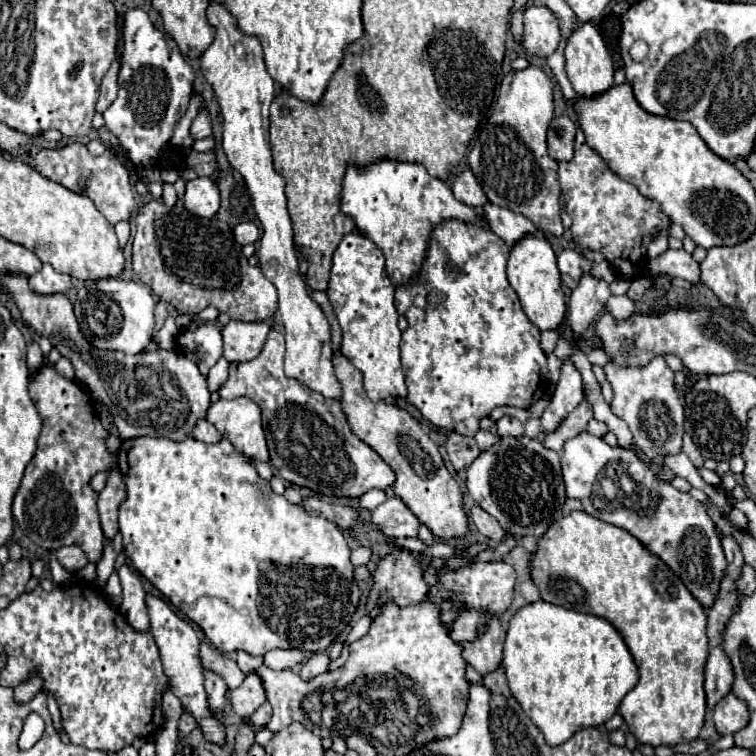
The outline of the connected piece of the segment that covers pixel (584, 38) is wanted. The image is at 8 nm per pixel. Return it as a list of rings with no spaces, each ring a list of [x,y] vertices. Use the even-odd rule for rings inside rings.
[[[583,23],[579,25],[571,39],[567,41],[565,47],[565,69],[567,69],[567,77],[575,89],[575,93],[579,97],[595,97],[601,95],[605,91],[609,91],[615,83],[613,83],[613,59],[603,43],[603,37],[599,35],[599,31],[591,25],[591,23]]]

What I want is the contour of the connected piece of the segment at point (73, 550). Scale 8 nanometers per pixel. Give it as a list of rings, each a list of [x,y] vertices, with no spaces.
[[[79,545],[61,547],[61,549],[55,551],[55,557],[57,557],[57,561],[59,561],[67,571],[71,571],[71,573],[83,569],[83,567],[89,563],[87,555],[83,553],[83,549],[81,549]]]

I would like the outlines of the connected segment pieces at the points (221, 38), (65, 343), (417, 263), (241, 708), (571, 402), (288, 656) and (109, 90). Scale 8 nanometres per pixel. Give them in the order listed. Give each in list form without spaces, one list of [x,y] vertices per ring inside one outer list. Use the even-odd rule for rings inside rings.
[[[209,1],[207,17],[215,29],[211,47],[201,55],[201,69],[205,79],[213,85],[215,97],[223,115],[223,151],[229,163],[243,175],[253,199],[255,213],[263,225],[263,237],[259,243],[259,267],[263,275],[279,291],[279,317],[285,327],[285,375],[301,381],[309,389],[323,397],[339,399],[341,387],[331,365],[329,323],[321,307],[309,297],[307,285],[299,275],[299,261],[295,257],[293,229],[285,201],[285,179],[275,171],[271,145],[269,145],[269,105],[275,97],[275,81],[265,69],[261,43],[255,35],[247,35],[239,29],[237,19],[217,1]],[[241,43],[243,55],[237,57],[235,45]]]
[[[3,273],[1,285],[15,301],[21,319],[25,319],[25,323],[31,325],[41,337],[47,337],[53,347],[71,361],[75,369],[75,381],[83,389],[87,389],[91,397],[105,403],[121,439],[167,437],[173,441],[183,441],[193,437],[197,421],[207,417],[207,411],[211,407],[211,393],[207,389],[207,381],[191,359],[183,357],[177,351],[165,349],[141,351],[133,357],[127,355],[127,359],[121,351],[93,349],[85,335],[79,331],[79,323],[73,313],[73,301],[69,299],[69,295],[39,295],[29,289],[27,277],[19,273]]]
[[[379,159],[367,165],[349,163],[341,187],[341,211],[355,221],[363,237],[383,251],[393,285],[407,283],[417,275],[425,261],[429,233],[439,221],[455,217],[465,223],[485,225],[485,219],[473,207],[457,201],[453,191],[441,179],[431,177],[423,165],[395,159]]]
[[[247,675],[245,681],[237,689],[231,689],[229,699],[231,699],[233,711],[249,721],[255,709],[261,703],[265,703],[265,691],[263,691],[261,679],[257,675]]]
[[[565,359],[561,365],[559,383],[555,385],[553,397],[541,415],[541,429],[553,431],[555,427],[559,427],[559,423],[583,401],[583,397],[585,393],[581,373],[571,359]]]
[[[273,649],[265,653],[265,665],[271,669],[297,669],[305,657],[307,655],[299,649]]]
[[[115,59],[109,67],[109,71],[105,73],[103,77],[103,83],[101,83],[101,95],[99,95],[99,101],[97,101],[97,111],[103,113],[117,97],[117,73],[119,73],[119,59]]]

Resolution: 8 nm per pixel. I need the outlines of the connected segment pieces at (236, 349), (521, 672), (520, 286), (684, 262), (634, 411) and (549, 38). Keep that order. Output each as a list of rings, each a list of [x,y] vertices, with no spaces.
[[[229,321],[223,327],[223,357],[229,363],[251,361],[263,349],[267,341],[269,325],[267,323],[245,323],[245,321]]]
[[[545,601],[525,605],[513,615],[507,629],[503,667],[507,671],[513,697],[521,703],[529,719],[541,729],[547,745],[561,745],[575,731],[605,725],[617,713],[621,699],[639,679],[639,671],[623,637],[607,619],[575,613]]]
[[[531,233],[519,239],[507,259],[507,277],[511,287],[517,291],[527,317],[541,329],[557,329],[565,317],[565,293],[561,289],[561,275],[557,269],[557,255],[551,243],[541,233]]]
[[[667,249],[655,259],[649,259],[649,277],[657,279],[659,275],[681,277],[689,283],[699,281],[699,263],[685,249]]]
[[[661,355],[653,357],[643,367],[619,367],[609,361],[603,369],[613,389],[611,411],[629,425],[635,445],[647,457],[651,455],[651,459],[679,453],[685,415],[683,403],[675,391],[675,373],[667,367],[665,359]]]
[[[527,7],[523,17],[525,17],[523,19],[523,25],[525,25],[523,49],[529,55],[549,57],[561,41],[559,21],[555,13],[547,7]]]

